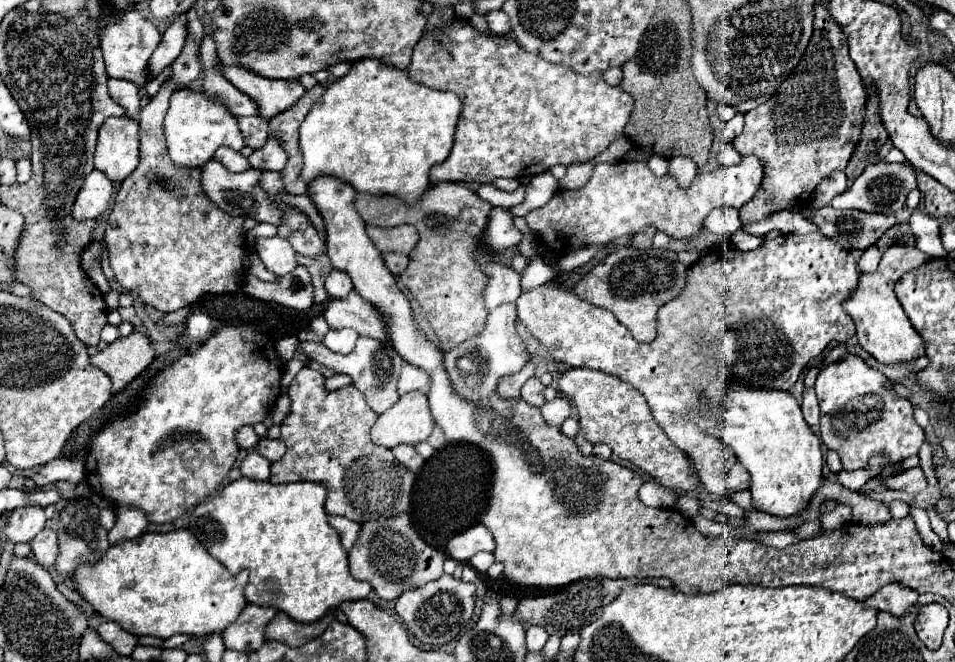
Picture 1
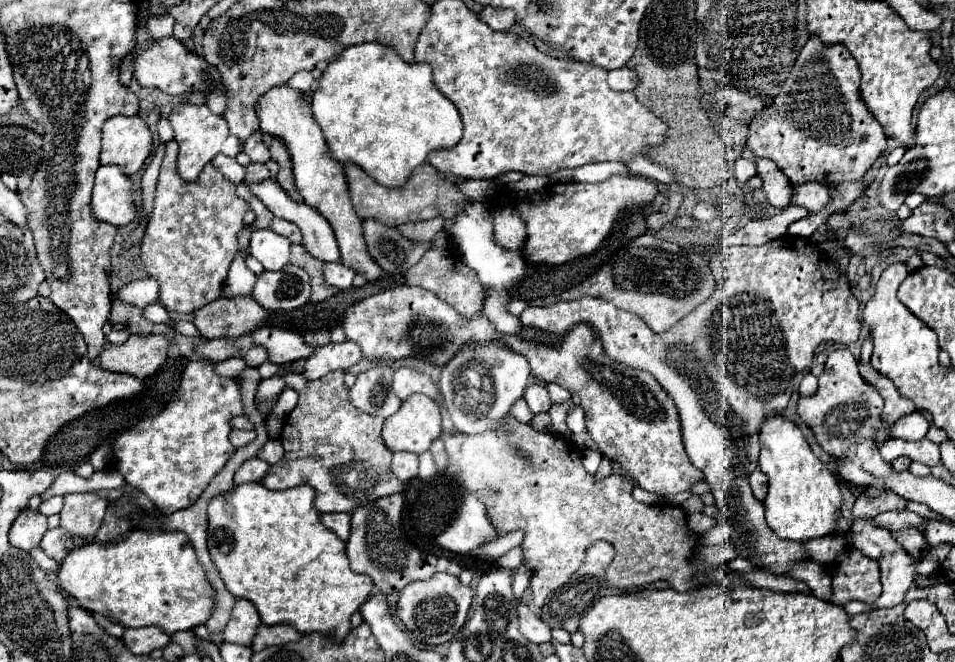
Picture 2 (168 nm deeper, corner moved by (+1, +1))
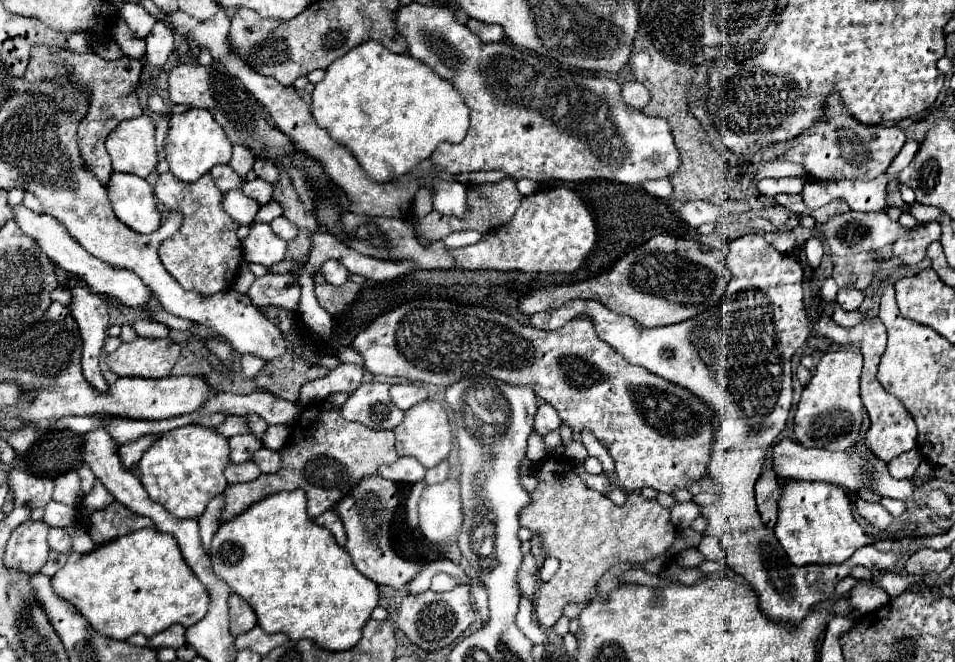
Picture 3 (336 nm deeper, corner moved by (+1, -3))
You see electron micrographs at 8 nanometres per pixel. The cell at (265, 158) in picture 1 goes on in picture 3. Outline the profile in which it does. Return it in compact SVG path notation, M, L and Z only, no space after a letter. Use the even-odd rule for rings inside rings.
M256 177L254 181L246 181L246 183L242 185L242 193L244 193L246 197L256 199L260 205L266 205L266 203L272 199L272 185L266 183L264 179Z

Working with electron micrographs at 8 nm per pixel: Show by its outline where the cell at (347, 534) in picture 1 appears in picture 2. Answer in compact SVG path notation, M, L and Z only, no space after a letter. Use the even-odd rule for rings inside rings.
M324 513L320 515L320 519L342 541L348 541L348 533L350 533L350 515L348 513Z

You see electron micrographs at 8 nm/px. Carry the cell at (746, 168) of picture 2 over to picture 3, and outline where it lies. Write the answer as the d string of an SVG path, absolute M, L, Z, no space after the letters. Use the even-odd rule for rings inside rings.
M760 163L752 173L752 181L760 181L764 177L806 177L802 165L796 163Z

